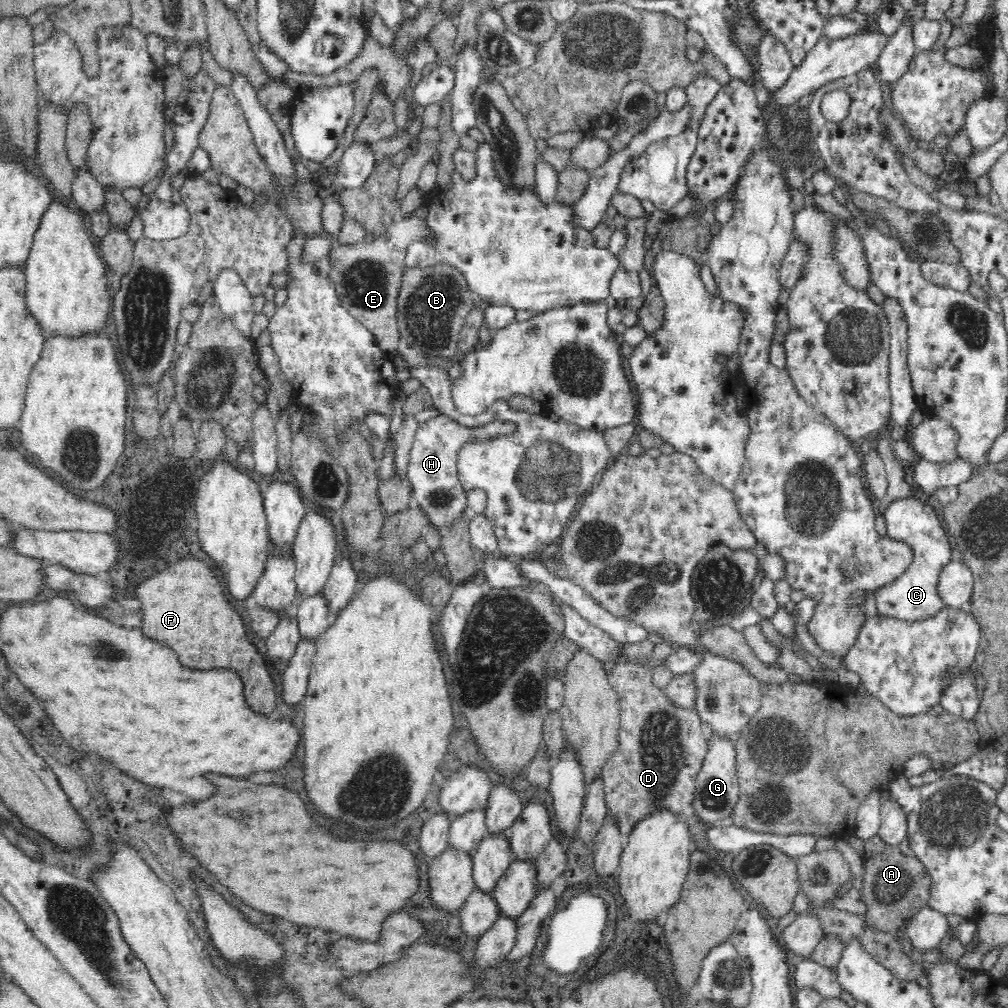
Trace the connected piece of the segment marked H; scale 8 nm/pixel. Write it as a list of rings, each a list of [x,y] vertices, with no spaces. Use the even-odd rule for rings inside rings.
[[[442,414],[419,423],[410,453],[407,479],[411,486],[411,504],[424,512],[428,518],[428,525],[432,524],[442,534],[448,532],[458,521],[464,520],[467,489],[461,485],[457,467],[457,454],[462,444],[466,440],[476,440],[480,436],[482,440],[486,440],[498,434],[511,434],[513,431],[514,423],[508,421],[490,421],[481,429],[466,429]]]

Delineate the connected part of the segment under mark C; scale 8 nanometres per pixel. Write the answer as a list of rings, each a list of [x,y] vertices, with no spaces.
[[[914,497],[892,501],[883,517],[886,523],[886,537],[902,542],[912,549],[912,562],[902,576],[876,592],[878,614],[908,623],[924,622],[928,618],[934,618],[938,612],[948,608],[944,605],[942,596],[938,595],[940,572],[951,561],[952,552],[946,532],[942,528],[942,521],[930,504],[924,500],[914,499]]]

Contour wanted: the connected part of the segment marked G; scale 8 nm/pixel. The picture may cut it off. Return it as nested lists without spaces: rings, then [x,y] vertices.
[[[713,735],[709,743],[709,749],[703,760],[702,768],[695,780],[695,797],[693,800],[694,814],[711,825],[711,822],[722,820],[731,816],[739,802],[739,781],[736,776],[736,749],[734,740],[722,739]]]

